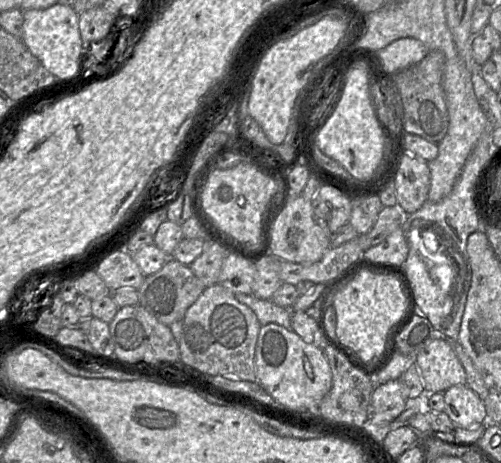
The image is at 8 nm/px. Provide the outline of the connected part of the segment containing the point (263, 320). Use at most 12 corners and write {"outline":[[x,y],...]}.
{"outline":[[235,293],[260,324],[291,328],[291,310],[271,299]]}

